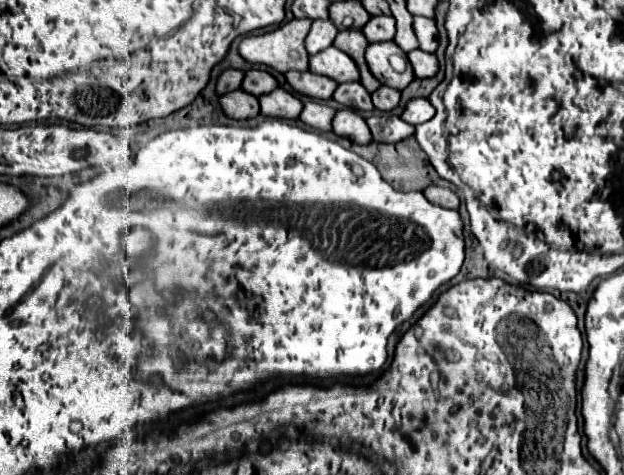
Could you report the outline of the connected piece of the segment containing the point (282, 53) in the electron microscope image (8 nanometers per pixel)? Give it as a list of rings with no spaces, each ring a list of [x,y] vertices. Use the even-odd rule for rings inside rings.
[[[292,19],[270,33],[244,37],[238,51],[246,61],[272,67],[280,73],[308,71],[308,53],[304,39],[310,31],[310,25],[310,19]],[[290,51],[296,51],[300,57],[292,59]]]

